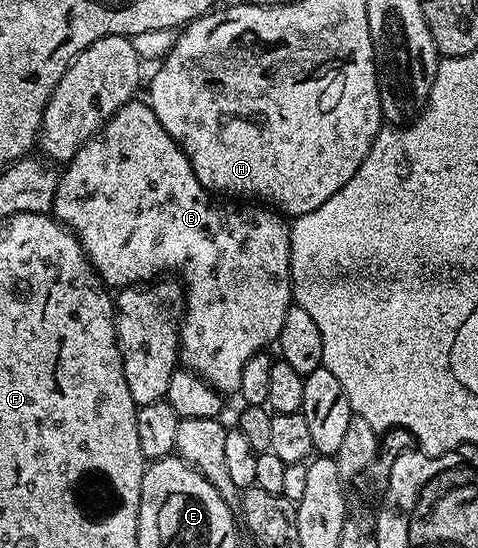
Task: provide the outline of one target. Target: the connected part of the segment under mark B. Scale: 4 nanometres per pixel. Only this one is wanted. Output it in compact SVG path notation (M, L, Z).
M133 101L122 105L122 109L118 109L118 113L111 115L104 126L95 135L88 138L86 145L82 145L82 149L78 149L78 153L74 153L74 157L59 172L56 196L51 209L51 214L59 223L63 223L69 231L76 233L76 238L84 246L85 255L92 262L95 271L100 274L100 279L105 287L109 289L135 287L161 273L178 273L186 288L184 319L180 323L180 363L187 370L201 375L213 389L221 393L239 392L242 385L242 368L246 366L246 361L250 361L250 357L261 354L267 348L264 347L267 343L275 344L279 340L282 321L286 321L286 313L294 303L292 298L292 258L290 257L290 237L288 236L290 227L285 216L264 205L244 205L248 207L239 207L239 205L241 204L236 201L217 201L213 198L199 183L182 148L173 141L170 133L166 133L166 129L155 117L154 109L149 107L147 102Z

